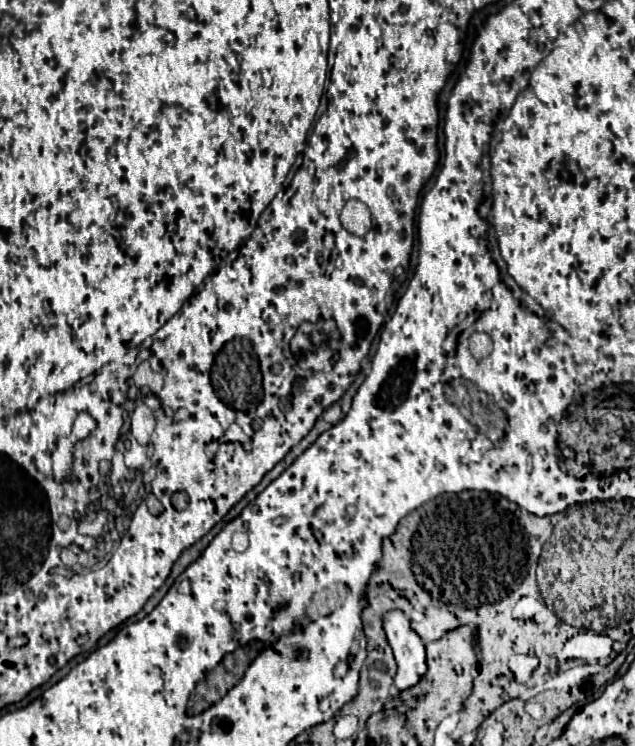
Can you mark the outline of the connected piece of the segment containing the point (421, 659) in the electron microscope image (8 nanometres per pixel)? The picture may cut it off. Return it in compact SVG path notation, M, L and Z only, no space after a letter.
M389 610L383 614L383 630L399 666L395 676L395 688L405 690L417 684L427 670L425 646L421 638L411 630L409 620L401 610Z

